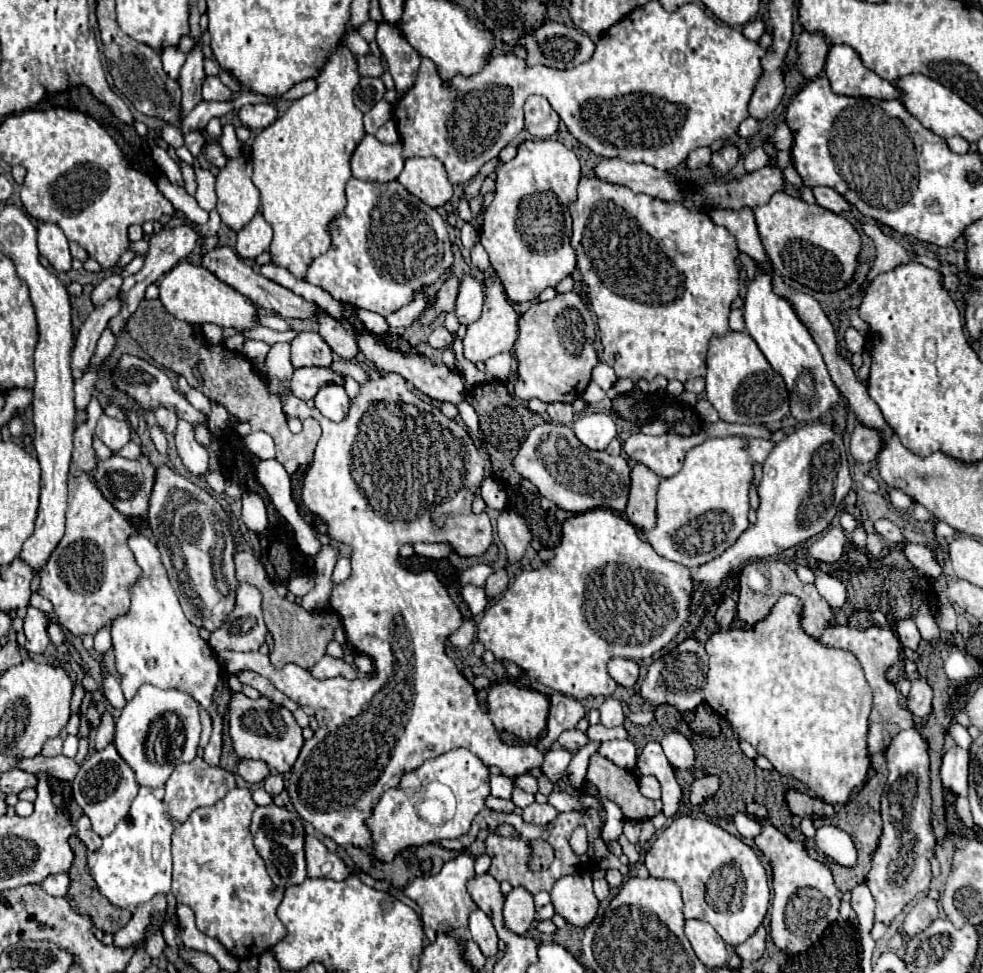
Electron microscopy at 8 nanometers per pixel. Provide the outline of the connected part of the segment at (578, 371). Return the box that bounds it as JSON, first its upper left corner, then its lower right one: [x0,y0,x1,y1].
[515,293,599,403]

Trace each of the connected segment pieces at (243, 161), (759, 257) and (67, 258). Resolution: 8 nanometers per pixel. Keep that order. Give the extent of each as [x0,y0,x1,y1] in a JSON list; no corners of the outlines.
[[217,155,261,231],[709,207,769,265],[39,223,71,273]]

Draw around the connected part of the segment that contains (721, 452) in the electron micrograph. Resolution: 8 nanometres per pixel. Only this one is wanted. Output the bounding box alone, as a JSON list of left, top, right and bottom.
[647,437,773,567]

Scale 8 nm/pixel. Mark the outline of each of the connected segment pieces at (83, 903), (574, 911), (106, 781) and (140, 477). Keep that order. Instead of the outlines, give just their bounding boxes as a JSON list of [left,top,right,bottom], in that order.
[[67,835,131,933],[551,873,599,927],[71,743,139,837],[93,453,155,517]]

